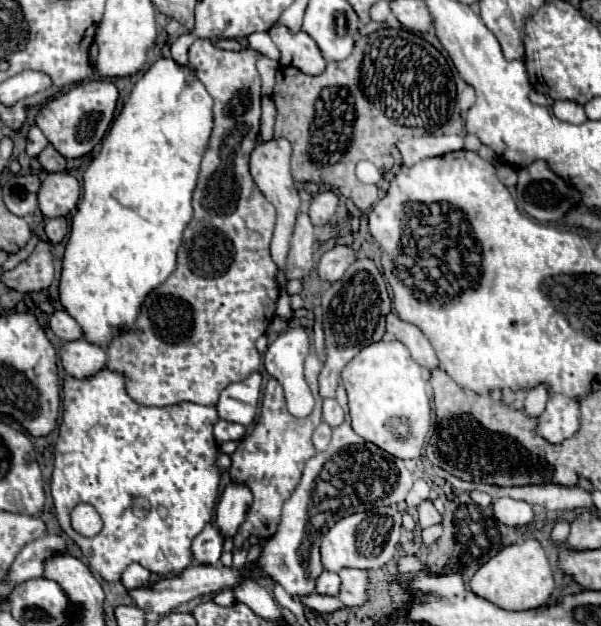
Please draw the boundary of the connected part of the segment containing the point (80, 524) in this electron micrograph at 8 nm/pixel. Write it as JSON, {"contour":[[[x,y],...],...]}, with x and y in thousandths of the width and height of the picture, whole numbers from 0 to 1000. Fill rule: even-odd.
{"contour":[[[130,805],[120,815],[120,840],[140,856],[160,856],[170,843],[170,827],[150,805]]]}

